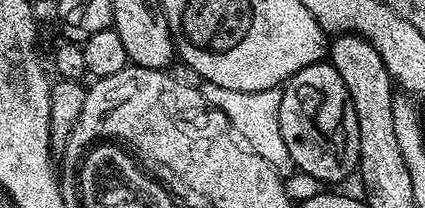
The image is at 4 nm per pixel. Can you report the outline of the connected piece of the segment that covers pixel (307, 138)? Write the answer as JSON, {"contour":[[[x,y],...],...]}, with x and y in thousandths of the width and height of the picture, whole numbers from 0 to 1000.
{"contour":[[[774,293],[734,308],[689,356],[671,399],[659,481],[659,635],[668,649],[668,692],[678,692],[678,736],[687,745],[694,803],[748,875],[805,875],[824,832],[831,841],[840,822],[847,615],[838,596],[838,519],[828,519],[819,423],[809,423],[809,385],[800,385],[800,346],[791,346]]]}

